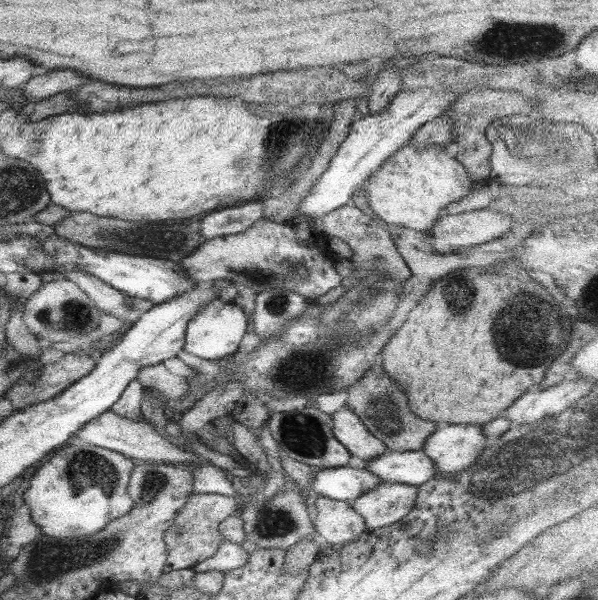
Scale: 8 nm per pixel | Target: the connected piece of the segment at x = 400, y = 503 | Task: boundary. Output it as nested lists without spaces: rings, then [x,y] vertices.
[[[381,482],[374,490],[363,492],[350,502],[361,515],[367,529],[383,528],[400,521],[413,506],[417,487]]]

